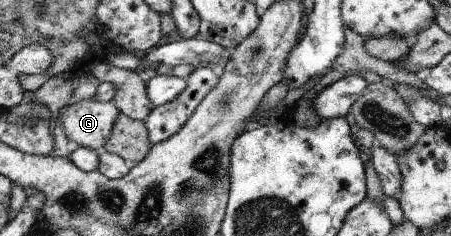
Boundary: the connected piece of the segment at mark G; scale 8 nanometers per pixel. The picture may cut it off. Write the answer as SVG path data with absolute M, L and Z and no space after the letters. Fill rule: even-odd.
M82 99L62 108L59 121L68 141L96 151L104 146L119 113L113 101Z

